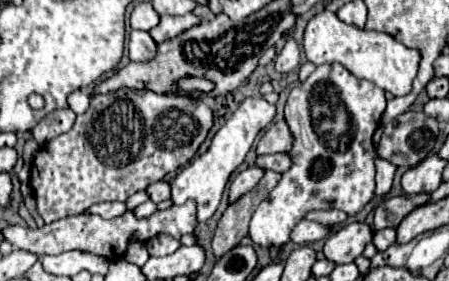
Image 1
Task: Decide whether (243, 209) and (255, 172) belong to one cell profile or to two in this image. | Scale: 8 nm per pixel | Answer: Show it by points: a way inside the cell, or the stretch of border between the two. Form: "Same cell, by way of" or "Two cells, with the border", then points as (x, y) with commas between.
Two cells, with the border (229, 204), (235, 203), (243, 195), (252, 191), (263, 178), (264, 170)

